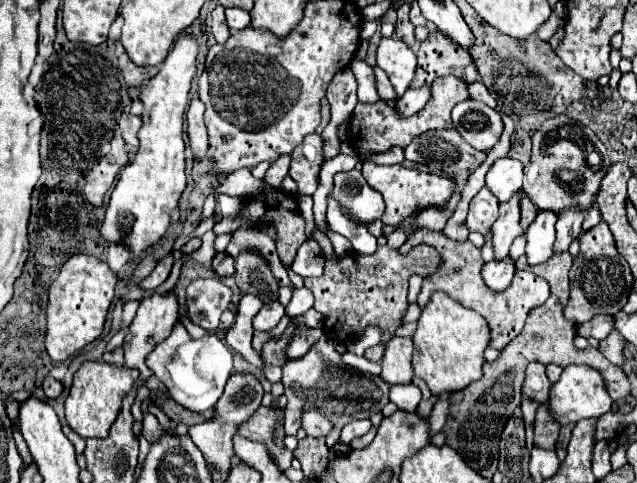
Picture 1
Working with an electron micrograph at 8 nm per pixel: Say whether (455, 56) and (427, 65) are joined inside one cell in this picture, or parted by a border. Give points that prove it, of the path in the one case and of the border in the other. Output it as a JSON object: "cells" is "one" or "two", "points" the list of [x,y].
{"cells":"one","points":[[441,65]]}

